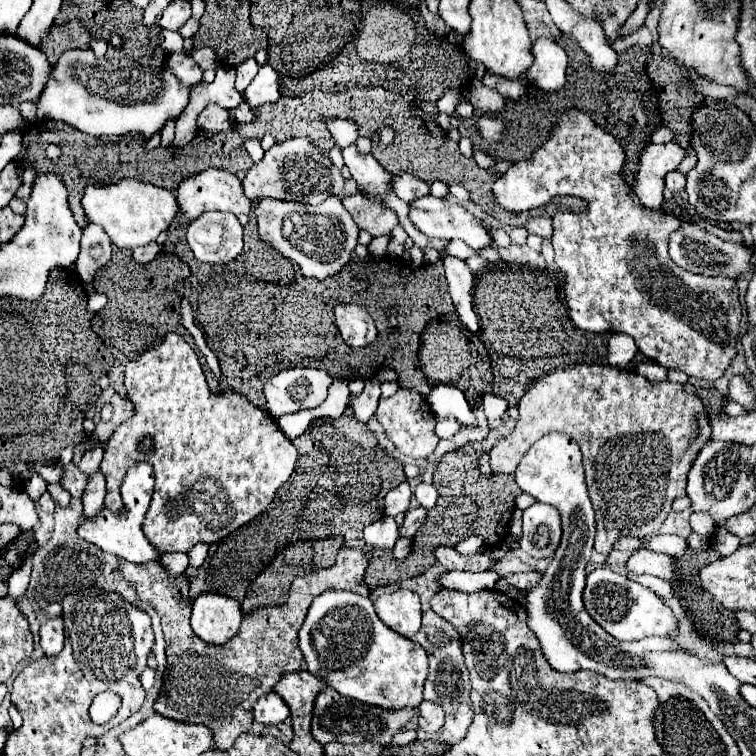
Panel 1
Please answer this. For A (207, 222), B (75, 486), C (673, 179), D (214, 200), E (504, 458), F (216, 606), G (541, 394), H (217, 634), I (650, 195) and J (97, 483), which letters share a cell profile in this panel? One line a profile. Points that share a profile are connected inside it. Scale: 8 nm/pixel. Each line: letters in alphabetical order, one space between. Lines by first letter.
A
B
C
D
E G
F H
I
J

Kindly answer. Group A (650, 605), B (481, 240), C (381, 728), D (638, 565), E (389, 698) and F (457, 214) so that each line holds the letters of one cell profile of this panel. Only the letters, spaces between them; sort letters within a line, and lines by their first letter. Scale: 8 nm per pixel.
A
B F
C
D
E

